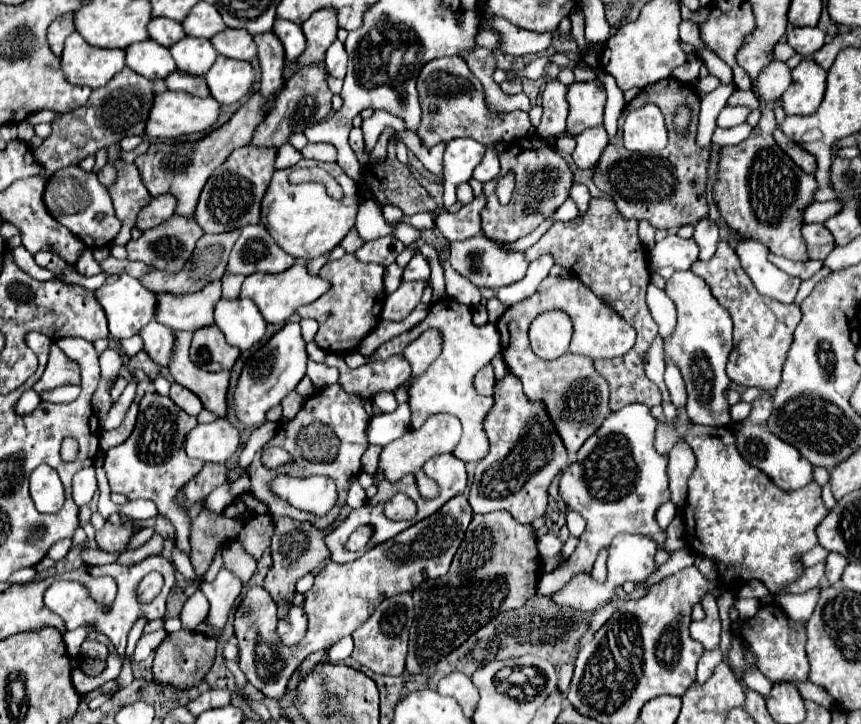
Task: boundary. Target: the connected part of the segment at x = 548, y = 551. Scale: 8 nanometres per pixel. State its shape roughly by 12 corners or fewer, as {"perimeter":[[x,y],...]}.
{"perimeter":[[555,535],[537,539],[542,559],[561,552],[562,542]]}

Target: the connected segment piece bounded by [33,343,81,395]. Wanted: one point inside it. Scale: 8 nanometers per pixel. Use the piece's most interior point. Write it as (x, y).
(60, 370)

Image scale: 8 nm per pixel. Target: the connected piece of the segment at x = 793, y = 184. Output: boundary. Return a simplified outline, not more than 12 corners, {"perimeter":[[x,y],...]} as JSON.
{"perimeter":[[773,103],[723,147],[727,225],[807,261],[803,209],[817,181],[775,143]]}

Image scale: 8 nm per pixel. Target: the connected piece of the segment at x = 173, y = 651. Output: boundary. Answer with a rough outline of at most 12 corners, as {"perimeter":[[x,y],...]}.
{"perimeter":[[177,631],[157,647],[153,681],[199,685],[215,661],[213,639]]}

